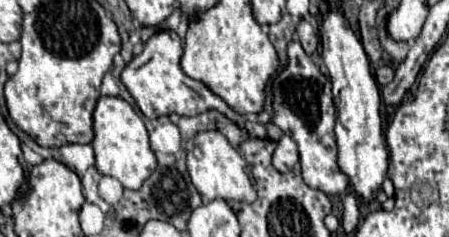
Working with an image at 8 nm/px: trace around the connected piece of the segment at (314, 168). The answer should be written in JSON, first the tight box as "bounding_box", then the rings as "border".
{"bounding_box":[273,40,349,196],"border":[[[297,40],[289,42],[287,54],[289,66],[273,80],[273,124],[297,142],[305,184],[325,192],[327,196],[343,194],[349,186],[349,180],[345,178],[345,174],[341,174],[337,166],[337,144],[333,134],[335,106],[331,100],[329,76],[319,72],[319,68],[305,54]]]}

